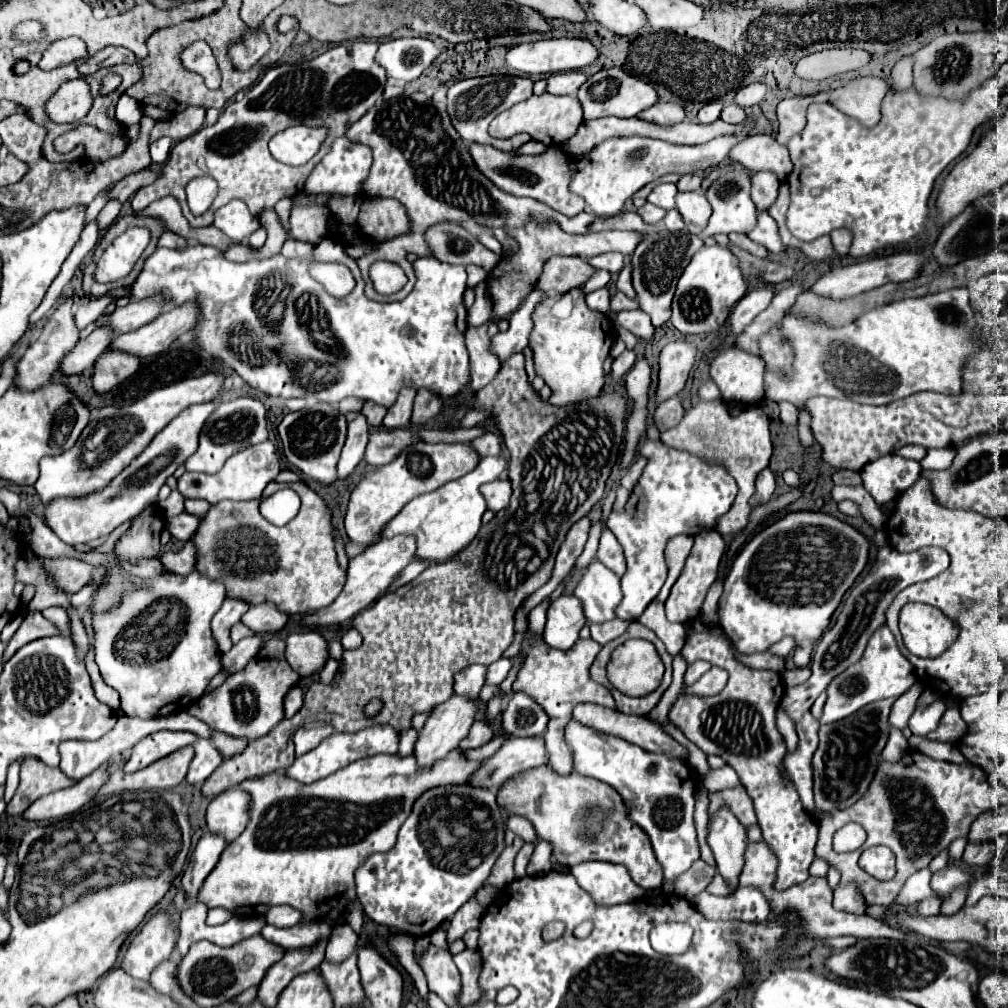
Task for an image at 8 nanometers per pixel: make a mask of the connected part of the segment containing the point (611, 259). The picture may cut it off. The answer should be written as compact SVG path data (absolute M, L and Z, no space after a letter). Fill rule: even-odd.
M605 252L599 256L593 256L587 260L591 266L595 266L597 270L607 270L611 274L617 274L623 264L625 264L625 256L621 252Z

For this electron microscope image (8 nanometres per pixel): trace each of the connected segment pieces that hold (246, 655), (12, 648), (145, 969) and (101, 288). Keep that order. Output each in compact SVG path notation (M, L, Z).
M253 634L253 636L239 640L227 654L223 654L223 668L229 670L231 674L241 670L251 658L255 658L259 654L261 648L263 648L261 634Z
M33 612L33 614L29 614L29 616L25 616L23 624L19 626L19 630L15 632L15 636L13 636L11 642L7 644L3 658L9 660L21 646L25 646L25 644L29 644L29 642L33 642L33 640L47 638L47 636L57 636L57 634L59 634L59 628L57 628L53 622L45 620L45 618L41 616L41 612Z
M157 912L145 926L133 936L121 970L133 978L149 982L151 972L165 960L169 960L179 938L179 926L175 924L171 912Z
M85 280L83 282L83 290L89 294L95 294L95 296L101 296L101 294L105 294L107 290L111 290L113 286L109 286L109 284L99 284L99 282L93 282L93 280Z

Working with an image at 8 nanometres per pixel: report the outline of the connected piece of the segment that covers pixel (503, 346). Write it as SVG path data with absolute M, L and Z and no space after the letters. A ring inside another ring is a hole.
M533 290L527 296L527 300L519 306L519 310L515 314L511 314L509 330L501 332L493 338L495 354L499 356L499 360L505 360L513 352L521 352L529 344L529 336L533 332L533 312L543 302L543 298L547 298L545 292Z

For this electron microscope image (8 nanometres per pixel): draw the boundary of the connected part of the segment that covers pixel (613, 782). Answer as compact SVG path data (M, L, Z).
M575 720L569 722L565 740L573 750L575 772L601 780L621 794L625 806L629 808L629 818L649 836L655 856L663 866L663 892L673 892L675 878L687 872L695 860L699 860L699 846L693 824L695 784L689 778L689 774L693 774L691 766L687 762L663 758L663 754L647 754L623 738L601 734L589 726L579 726Z

